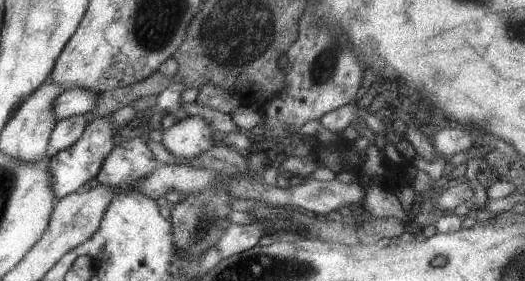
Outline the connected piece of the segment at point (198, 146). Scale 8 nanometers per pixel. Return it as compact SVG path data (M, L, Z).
M187 116L163 131L162 143L175 157L189 159L210 148L213 130L201 116Z

